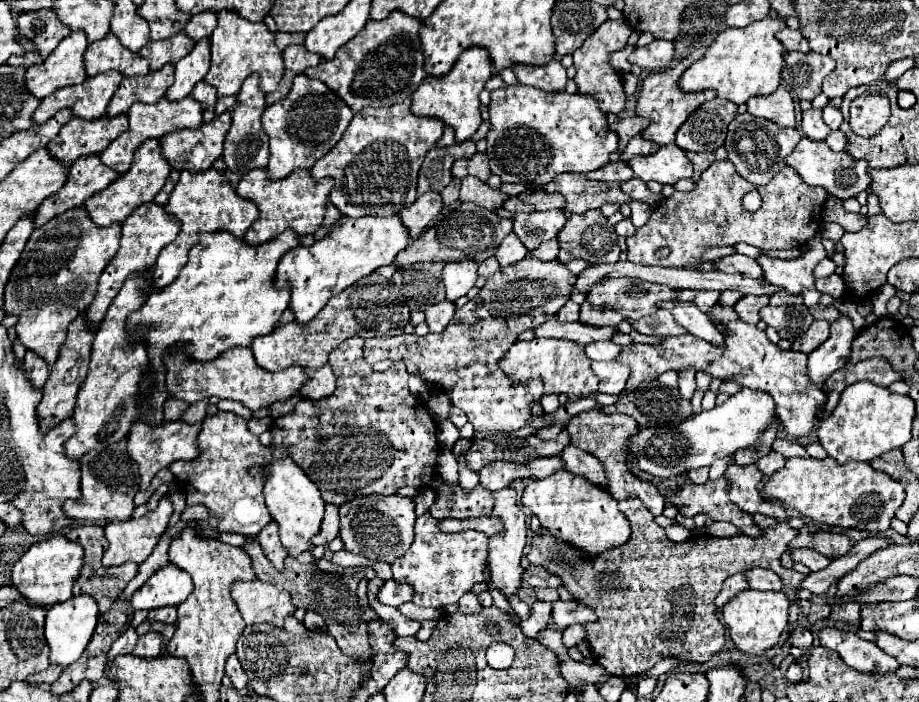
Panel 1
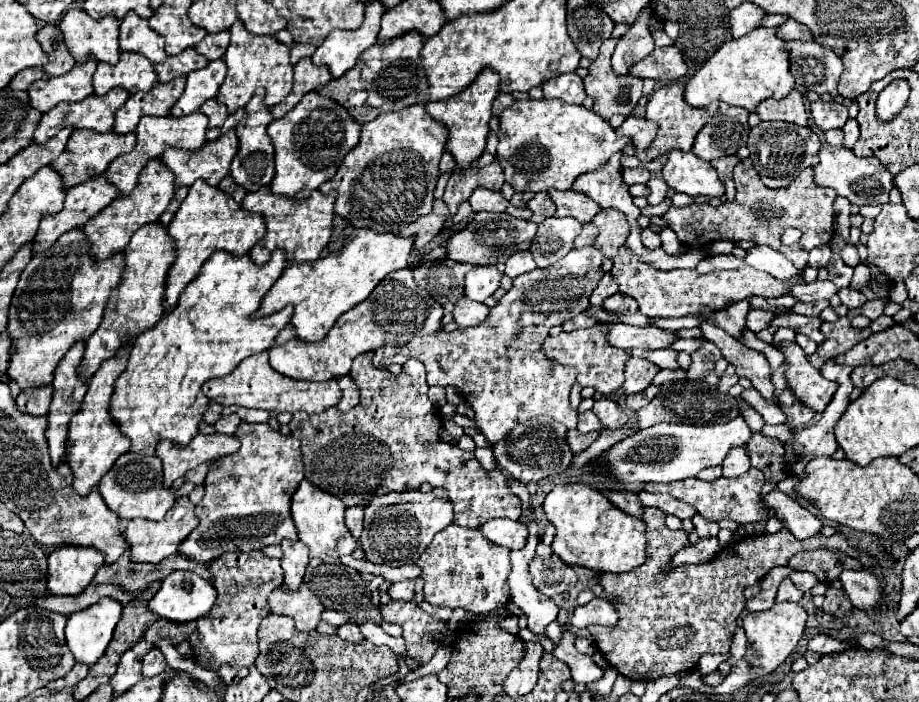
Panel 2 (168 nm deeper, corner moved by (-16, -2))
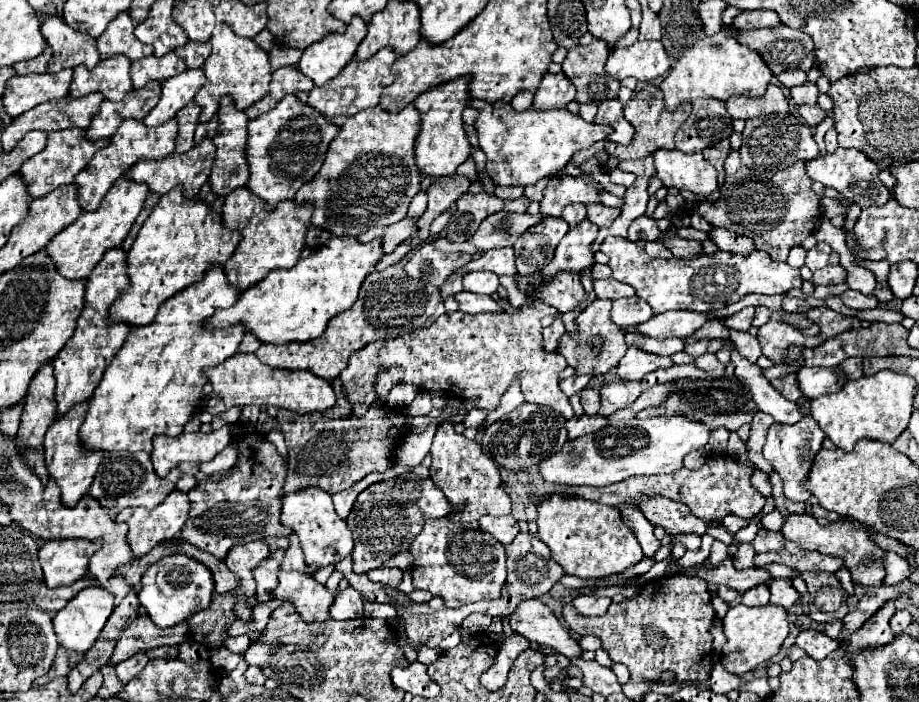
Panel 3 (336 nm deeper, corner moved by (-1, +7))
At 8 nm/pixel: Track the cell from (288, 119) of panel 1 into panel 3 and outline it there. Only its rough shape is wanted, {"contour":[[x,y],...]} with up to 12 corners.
{"contour":[[297,96],[247,126],[247,190],[271,210],[339,128]]}

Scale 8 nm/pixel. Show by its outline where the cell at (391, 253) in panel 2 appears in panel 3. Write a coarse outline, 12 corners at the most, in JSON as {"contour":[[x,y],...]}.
{"contour":[[333,236],[207,328],[309,342],[357,300],[381,240]]}

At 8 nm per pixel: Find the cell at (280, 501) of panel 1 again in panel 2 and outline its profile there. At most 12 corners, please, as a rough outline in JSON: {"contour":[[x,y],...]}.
{"contour":[[300,481],[292,521],[310,557],[350,555],[358,543],[338,497]]}

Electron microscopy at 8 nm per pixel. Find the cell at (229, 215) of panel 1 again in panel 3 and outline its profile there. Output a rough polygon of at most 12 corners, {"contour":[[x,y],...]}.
{"contour":[[181,188],[127,252],[111,322],[153,322],[165,300],[233,256],[239,232]]}

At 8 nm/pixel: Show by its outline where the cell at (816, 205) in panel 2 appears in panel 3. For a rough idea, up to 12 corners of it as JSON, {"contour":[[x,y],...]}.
{"contour":[[737,150],[699,214],[785,262],[821,204],[805,160],[757,172]]}

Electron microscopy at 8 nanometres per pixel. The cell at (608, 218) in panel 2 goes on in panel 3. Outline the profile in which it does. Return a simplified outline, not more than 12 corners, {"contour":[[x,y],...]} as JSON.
{"contour":[[589,204],[587,218],[593,224],[611,226],[619,208]]}

